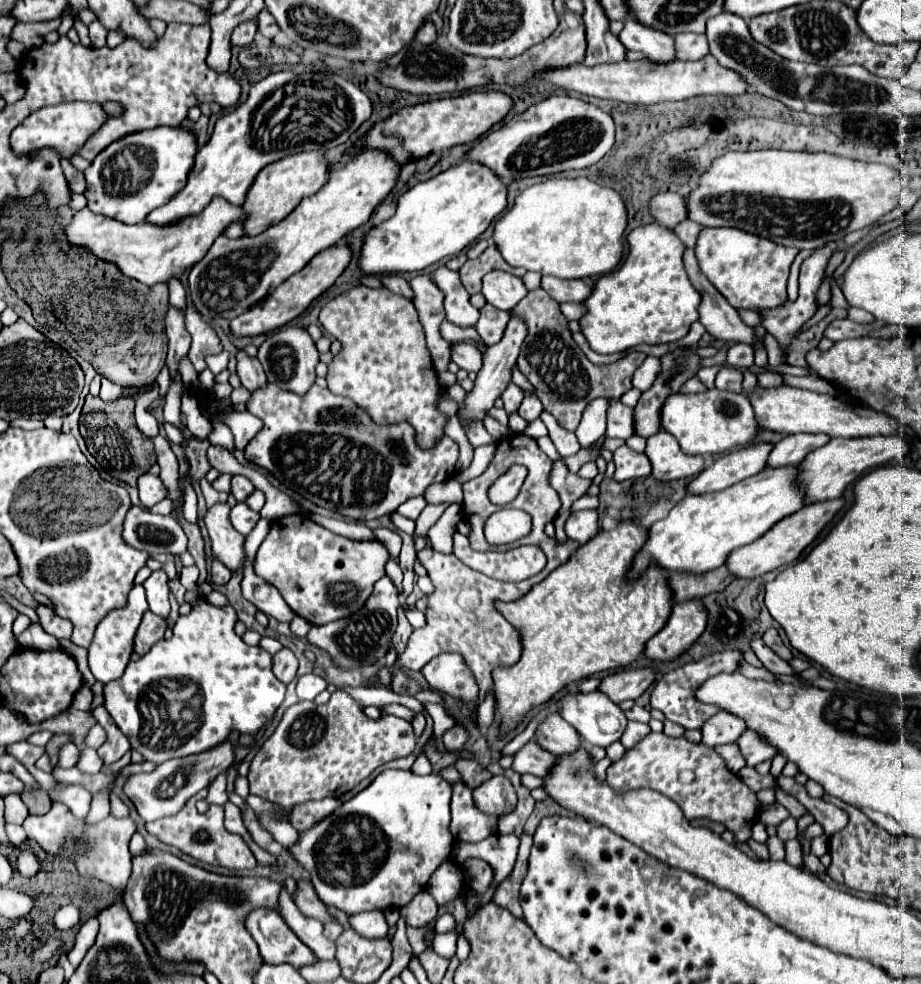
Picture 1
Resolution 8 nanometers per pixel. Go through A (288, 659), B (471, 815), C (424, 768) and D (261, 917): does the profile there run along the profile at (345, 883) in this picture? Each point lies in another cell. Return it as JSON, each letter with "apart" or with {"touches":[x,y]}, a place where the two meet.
{"A":"apart","B":{"touches":[450,814]},"C":{"touches":[420,775]},"D":"apart"}

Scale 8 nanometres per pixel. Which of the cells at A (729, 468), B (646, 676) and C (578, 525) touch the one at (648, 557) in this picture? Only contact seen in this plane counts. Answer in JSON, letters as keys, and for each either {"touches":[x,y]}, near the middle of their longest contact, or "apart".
{"A":{"touches":[726,487]},"B":"apart","C":"apart"}

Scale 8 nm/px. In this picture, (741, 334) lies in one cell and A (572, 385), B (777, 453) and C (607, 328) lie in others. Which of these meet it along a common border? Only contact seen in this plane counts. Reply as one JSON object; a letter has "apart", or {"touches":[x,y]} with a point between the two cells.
{"A":"apart","B":"apart","C":{"touches":[692,283]}}

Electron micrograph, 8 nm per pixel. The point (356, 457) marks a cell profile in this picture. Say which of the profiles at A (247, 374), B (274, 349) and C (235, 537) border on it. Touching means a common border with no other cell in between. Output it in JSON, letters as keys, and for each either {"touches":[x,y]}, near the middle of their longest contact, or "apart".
{"A":{"touches":[260,388]},"B":{"touches":[291,391]},"C":"apart"}

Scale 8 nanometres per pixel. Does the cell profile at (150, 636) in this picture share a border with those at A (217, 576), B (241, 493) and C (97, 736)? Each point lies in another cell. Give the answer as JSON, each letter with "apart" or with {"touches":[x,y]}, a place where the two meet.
{"A":"apart","B":"apart","C":"apart"}

